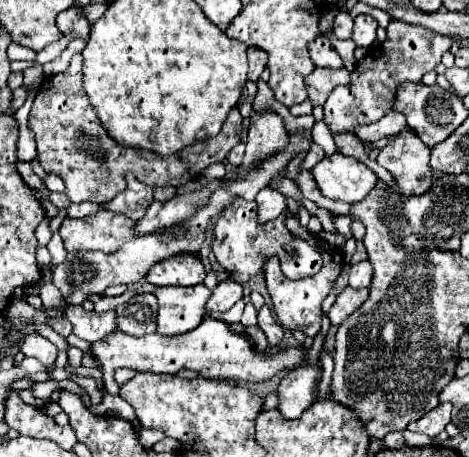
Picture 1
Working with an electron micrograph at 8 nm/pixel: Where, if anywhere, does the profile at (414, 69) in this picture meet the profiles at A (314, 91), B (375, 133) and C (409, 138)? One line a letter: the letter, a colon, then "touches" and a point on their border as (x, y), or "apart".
A: touches (336, 86)
B: touches (370, 122)
C: apart

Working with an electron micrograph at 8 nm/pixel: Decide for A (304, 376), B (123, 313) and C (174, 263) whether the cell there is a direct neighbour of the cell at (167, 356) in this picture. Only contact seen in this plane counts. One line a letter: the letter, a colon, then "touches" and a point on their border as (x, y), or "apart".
A: touches (290, 369)
B: touches (133, 335)
C: apart

